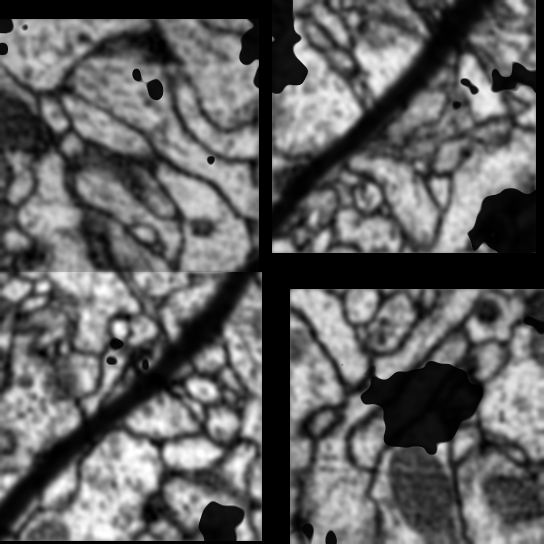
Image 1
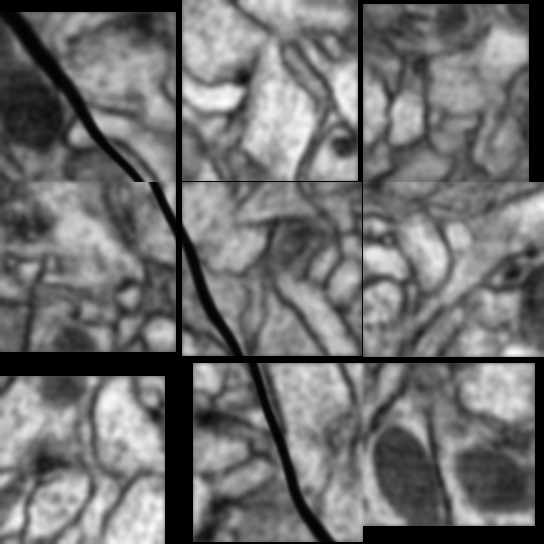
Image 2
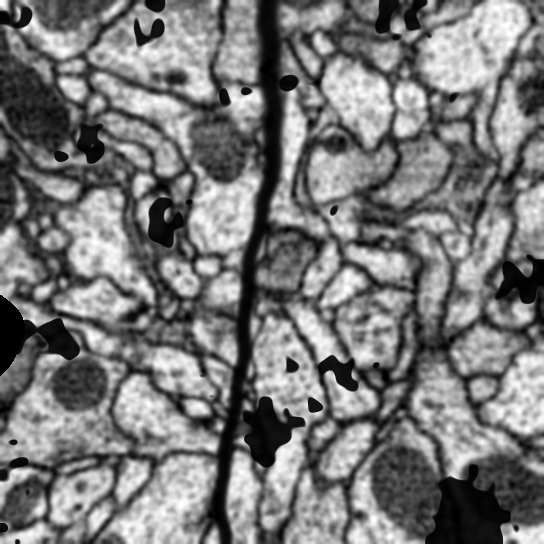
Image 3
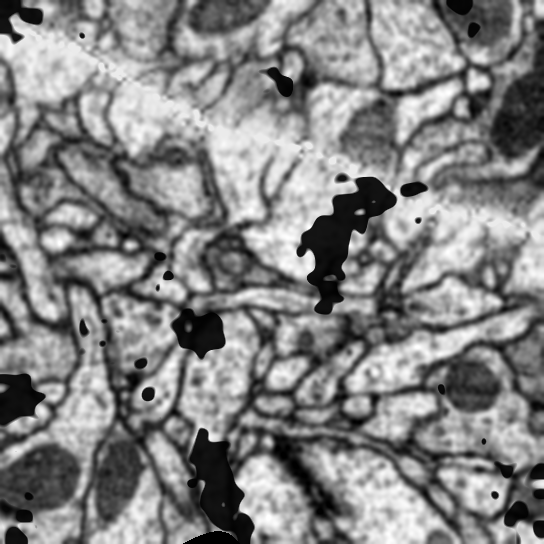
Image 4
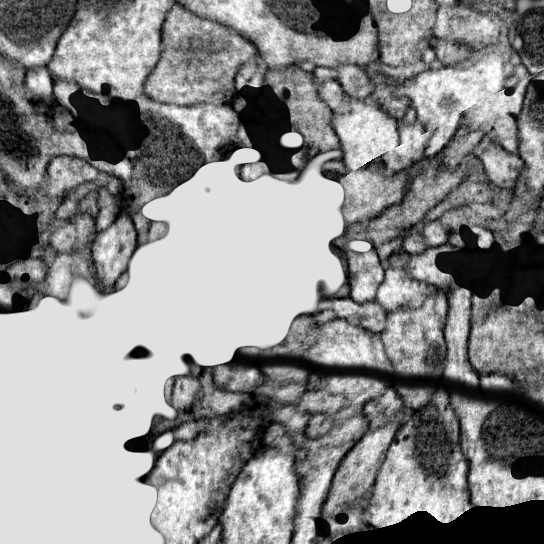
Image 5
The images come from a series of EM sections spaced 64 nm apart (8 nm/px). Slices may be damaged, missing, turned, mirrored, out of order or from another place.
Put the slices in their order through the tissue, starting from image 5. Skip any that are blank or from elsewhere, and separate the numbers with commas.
5, 4, 3, 2, 1

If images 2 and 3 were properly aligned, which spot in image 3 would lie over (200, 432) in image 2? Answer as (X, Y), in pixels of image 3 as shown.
(201, 430)

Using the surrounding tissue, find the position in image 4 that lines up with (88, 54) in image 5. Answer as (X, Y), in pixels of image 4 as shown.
(429, 43)

